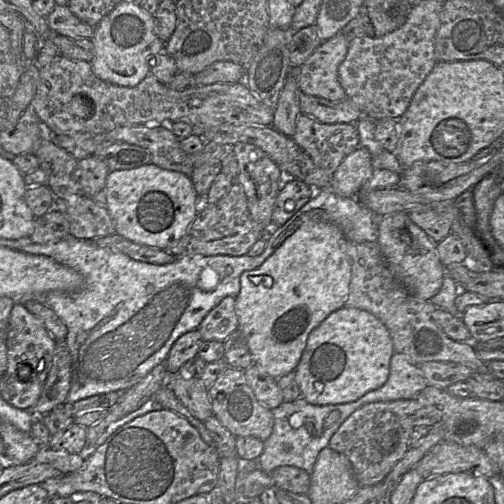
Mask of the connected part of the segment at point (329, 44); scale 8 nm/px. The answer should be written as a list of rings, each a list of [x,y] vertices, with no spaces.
[[[341,33],[322,42],[297,71],[301,93],[332,102],[346,99],[338,68],[348,52],[349,40]]]

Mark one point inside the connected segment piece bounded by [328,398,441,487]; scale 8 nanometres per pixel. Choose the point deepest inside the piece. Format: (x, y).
(374, 437)

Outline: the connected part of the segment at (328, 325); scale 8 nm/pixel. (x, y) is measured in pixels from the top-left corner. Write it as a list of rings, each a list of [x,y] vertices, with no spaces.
[[[343,306],[330,313],[307,338],[294,371],[301,396],[313,405],[354,402],[387,381],[393,353],[390,333],[379,319],[365,310]]]

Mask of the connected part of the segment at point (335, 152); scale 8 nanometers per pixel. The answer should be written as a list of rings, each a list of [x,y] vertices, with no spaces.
[[[302,113],[292,138],[318,168],[332,176],[342,160],[360,146],[355,123],[324,124]]]

